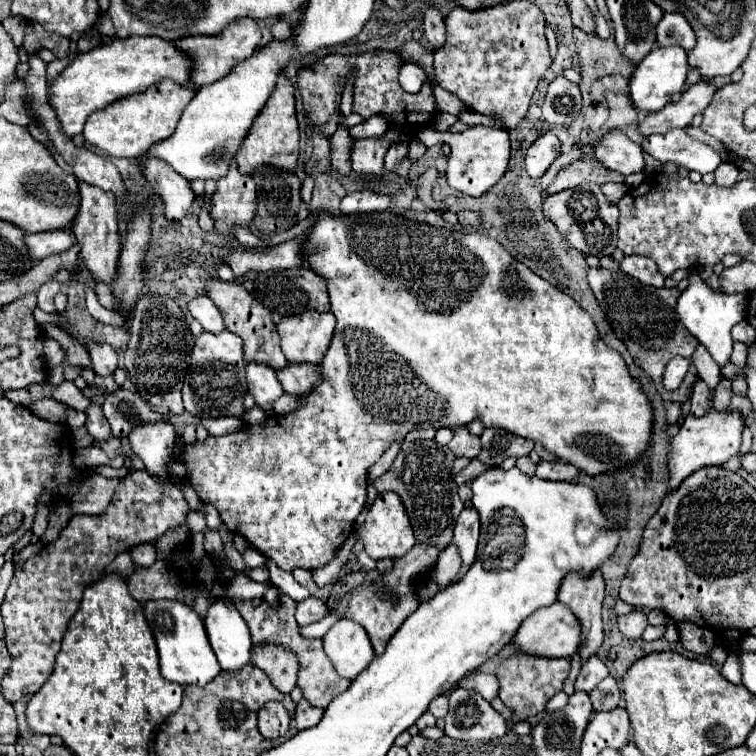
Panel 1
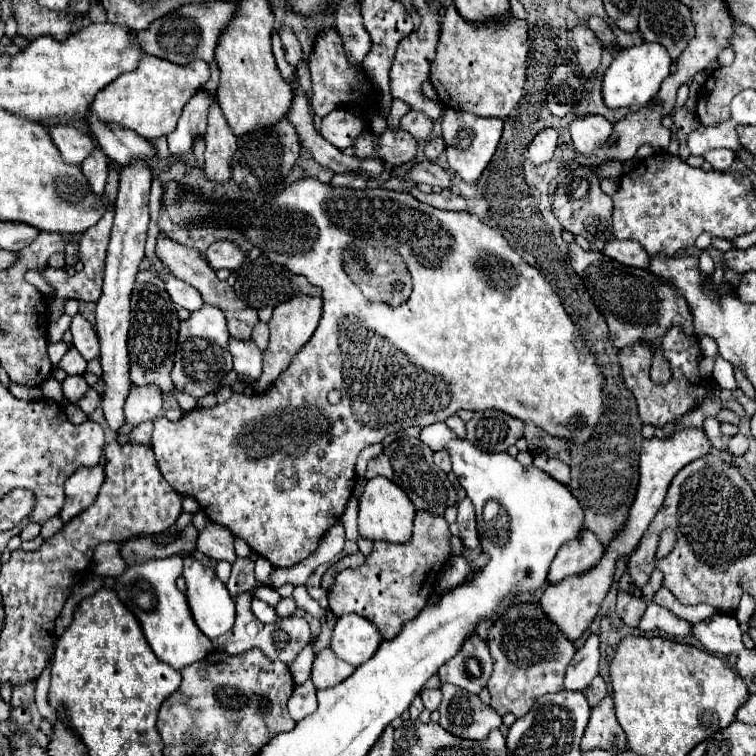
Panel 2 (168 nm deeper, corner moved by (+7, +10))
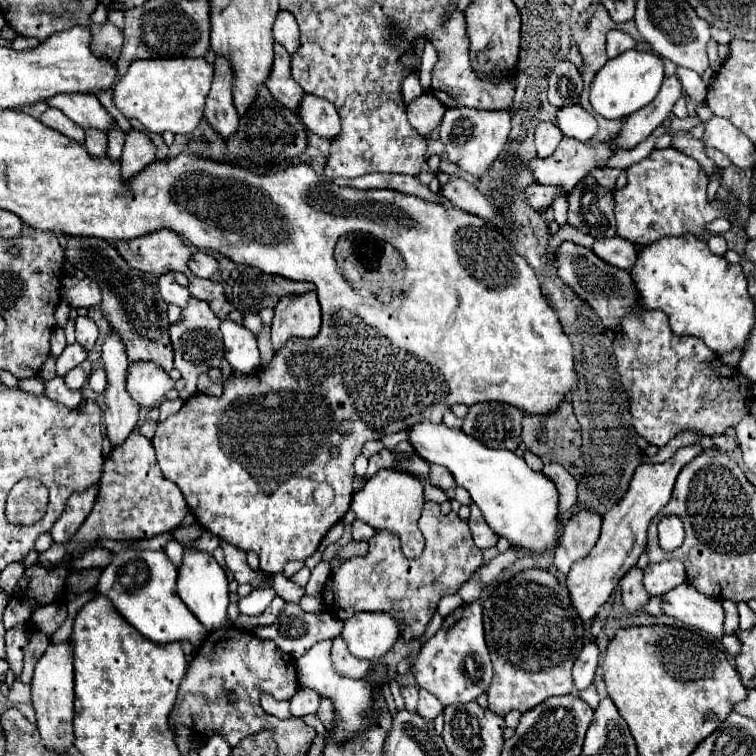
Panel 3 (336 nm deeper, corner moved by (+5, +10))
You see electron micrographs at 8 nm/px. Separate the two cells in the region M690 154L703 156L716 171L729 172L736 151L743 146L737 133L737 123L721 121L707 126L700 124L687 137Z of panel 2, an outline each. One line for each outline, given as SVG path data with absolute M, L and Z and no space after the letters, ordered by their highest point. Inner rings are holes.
M732 120L721 121L711 126L700 124L689 133L687 139L690 154L696 156L704 156L704 153L711 149L724 148L736 153L743 148L737 133L737 123Z
M719 148L707 151L707 153L704 153L703 157L705 161L711 163L711 166L714 168L714 170L720 172L729 172L736 155L734 152L728 149Z

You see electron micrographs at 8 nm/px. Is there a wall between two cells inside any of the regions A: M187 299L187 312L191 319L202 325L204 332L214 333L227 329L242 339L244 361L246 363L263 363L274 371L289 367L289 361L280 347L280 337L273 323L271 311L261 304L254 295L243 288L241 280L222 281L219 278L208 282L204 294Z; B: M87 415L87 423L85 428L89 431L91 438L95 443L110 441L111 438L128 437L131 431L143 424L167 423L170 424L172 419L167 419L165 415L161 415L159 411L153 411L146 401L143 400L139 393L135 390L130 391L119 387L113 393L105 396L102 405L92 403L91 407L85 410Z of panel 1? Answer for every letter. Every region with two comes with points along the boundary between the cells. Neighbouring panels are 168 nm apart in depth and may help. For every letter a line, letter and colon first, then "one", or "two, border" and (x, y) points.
A: two, border (204, 294), (222, 312), (226, 328)
B: two, border (102, 405), (101, 411), (107, 419), (113, 436)

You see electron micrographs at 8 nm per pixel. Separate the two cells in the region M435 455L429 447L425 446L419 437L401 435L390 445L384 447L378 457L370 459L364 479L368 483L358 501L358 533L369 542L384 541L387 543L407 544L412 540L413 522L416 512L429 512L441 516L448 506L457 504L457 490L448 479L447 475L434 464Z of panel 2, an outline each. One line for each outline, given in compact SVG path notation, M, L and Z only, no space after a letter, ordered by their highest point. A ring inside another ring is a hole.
M401 435L399 439L384 447L384 451L378 457L368 461L366 475L363 478L370 480L377 476L386 477L406 492L416 512L429 512L441 516L448 506L457 504L457 490L447 475L434 464L433 455L435 454L419 437Z
M377 476L367 482L358 501L359 535L368 539L369 542L381 540L401 545L410 542L416 516L416 508L414 508L412 500L409 500L401 487L386 477Z

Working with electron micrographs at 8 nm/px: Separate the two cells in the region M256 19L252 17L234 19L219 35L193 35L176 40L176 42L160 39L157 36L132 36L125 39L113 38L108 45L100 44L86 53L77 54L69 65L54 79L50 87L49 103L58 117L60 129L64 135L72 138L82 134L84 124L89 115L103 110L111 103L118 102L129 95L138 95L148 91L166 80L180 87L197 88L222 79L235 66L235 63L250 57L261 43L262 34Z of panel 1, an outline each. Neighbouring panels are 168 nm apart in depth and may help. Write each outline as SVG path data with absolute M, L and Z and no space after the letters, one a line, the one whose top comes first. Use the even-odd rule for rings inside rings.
M252 17L238 18L229 23L219 35L193 35L176 40L179 49L193 56L192 82L197 87L214 83L227 75L235 63L250 57L262 41L262 31L257 24Z
M157 36L113 38L108 45L100 44L86 53L77 54L54 79L49 103L58 117L64 135L72 138L82 134L89 115L129 95L148 91L166 80L180 87L197 88L192 82L193 56L177 47L176 42Z

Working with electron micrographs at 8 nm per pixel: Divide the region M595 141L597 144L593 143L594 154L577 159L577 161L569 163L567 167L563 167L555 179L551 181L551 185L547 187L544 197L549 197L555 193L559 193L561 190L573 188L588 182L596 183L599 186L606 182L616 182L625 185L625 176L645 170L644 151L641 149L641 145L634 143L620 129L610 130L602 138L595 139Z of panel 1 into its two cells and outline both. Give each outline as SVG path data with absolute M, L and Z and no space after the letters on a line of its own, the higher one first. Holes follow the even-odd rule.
M614 129L602 138L595 139L594 157L608 170L618 171L624 176L645 170L645 159L641 145L634 143L627 135Z
M592 156L582 157L563 167L558 175L551 181L551 185L544 192L544 197L549 197L559 191L573 188L584 183L593 182L601 186L606 182L616 182L625 185L626 177L618 171L608 170L598 159Z

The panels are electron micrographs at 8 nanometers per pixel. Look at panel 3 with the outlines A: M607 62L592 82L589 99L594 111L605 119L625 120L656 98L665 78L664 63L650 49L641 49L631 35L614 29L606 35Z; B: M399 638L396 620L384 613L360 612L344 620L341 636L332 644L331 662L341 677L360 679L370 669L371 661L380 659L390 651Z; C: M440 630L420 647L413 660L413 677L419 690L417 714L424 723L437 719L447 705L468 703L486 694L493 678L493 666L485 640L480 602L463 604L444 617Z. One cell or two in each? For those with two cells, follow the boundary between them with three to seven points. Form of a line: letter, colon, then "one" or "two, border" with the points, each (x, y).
A: two, border (638, 47), (624, 50), (609, 59)
B: two, border (341, 636), (346, 648), (354, 656), (370, 662)
C: two, border (420, 688), (431, 692), (445, 705)

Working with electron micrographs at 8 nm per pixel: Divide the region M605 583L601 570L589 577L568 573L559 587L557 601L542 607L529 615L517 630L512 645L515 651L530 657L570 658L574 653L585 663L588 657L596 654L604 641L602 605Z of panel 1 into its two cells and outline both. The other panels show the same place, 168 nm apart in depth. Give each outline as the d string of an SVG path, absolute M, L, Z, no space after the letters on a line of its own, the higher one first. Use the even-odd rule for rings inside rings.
M601 570L595 571L589 577L582 578L579 574L568 573L559 587L557 601L568 606L571 613L575 614L581 627L577 655L581 663L585 663L588 657L596 654L604 641L604 622L602 616L602 605L604 602L605 583Z
M555 601L550 606L542 607L529 615L511 643L516 652L530 657L570 658L577 652L580 633L581 627L575 614L571 613L568 606Z

